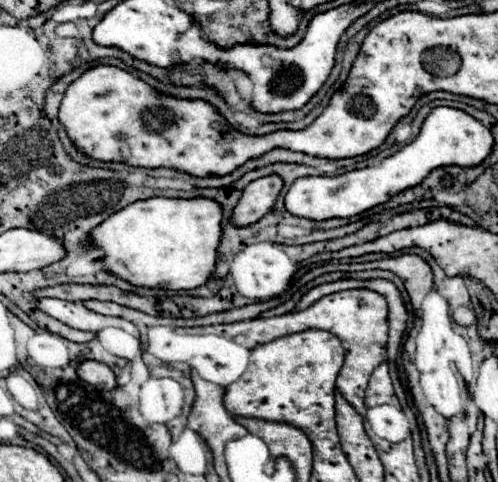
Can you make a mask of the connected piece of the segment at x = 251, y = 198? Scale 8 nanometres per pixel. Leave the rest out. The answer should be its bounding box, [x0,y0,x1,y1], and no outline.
[230,174,282,228]

